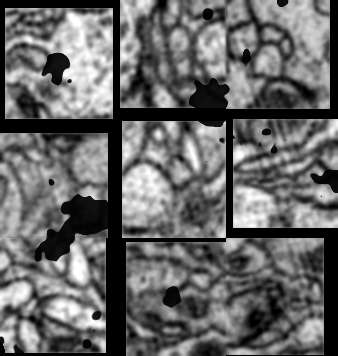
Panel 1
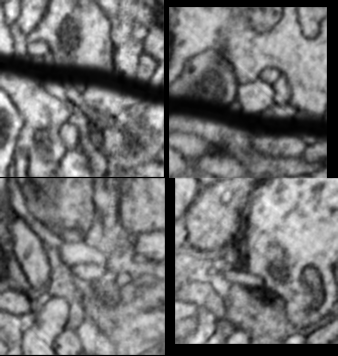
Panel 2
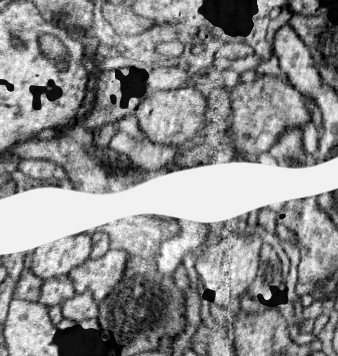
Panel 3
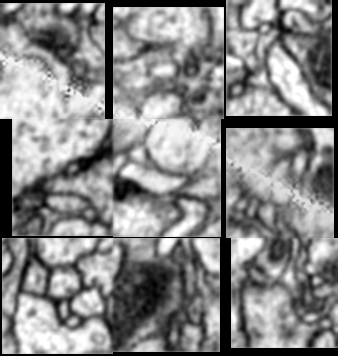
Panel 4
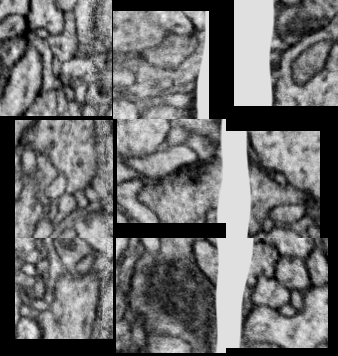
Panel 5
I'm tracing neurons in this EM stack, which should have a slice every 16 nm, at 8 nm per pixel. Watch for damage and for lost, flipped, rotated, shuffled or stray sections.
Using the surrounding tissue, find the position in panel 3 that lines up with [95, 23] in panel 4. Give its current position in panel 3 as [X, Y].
[106, 2]

